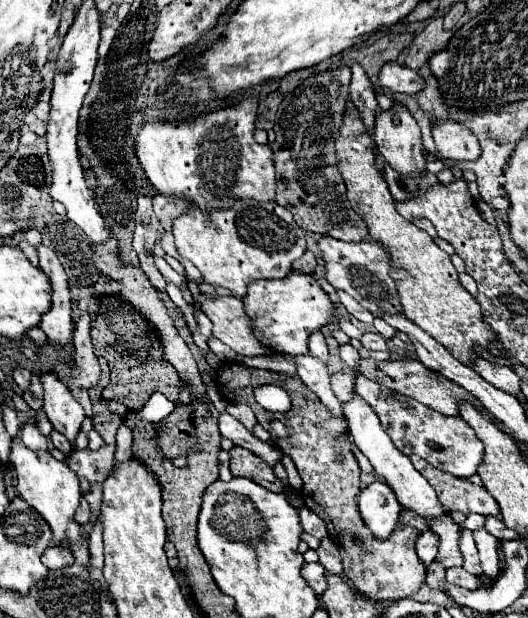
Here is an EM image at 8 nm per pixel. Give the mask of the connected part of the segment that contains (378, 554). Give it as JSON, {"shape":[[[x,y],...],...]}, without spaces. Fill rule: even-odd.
{"shape":[[[225,363],[223,367],[217,369],[215,373],[217,389],[219,393],[233,403],[247,403],[261,427],[267,431],[271,419],[283,421],[287,427],[289,437],[287,439],[273,439],[273,443],[293,459],[301,479],[303,479],[303,493],[301,499],[303,503],[317,513],[325,523],[335,539],[341,557],[343,557],[343,571],[347,579],[369,599],[373,601],[399,601],[413,597],[421,585],[425,583],[427,567],[419,559],[415,551],[415,539],[419,531],[411,525],[401,525],[391,533],[385,541],[375,539],[367,527],[361,521],[361,515],[357,511],[357,495],[359,495],[359,465],[349,449],[349,443],[343,439],[343,433],[347,431],[345,419],[333,417],[317,399],[313,391],[309,391],[299,377],[285,377],[273,371],[263,371],[263,369],[251,369],[241,363]],[[259,385],[279,385],[283,387],[289,397],[291,397],[291,409],[287,413],[269,413],[263,409],[255,397],[253,391]]]}

